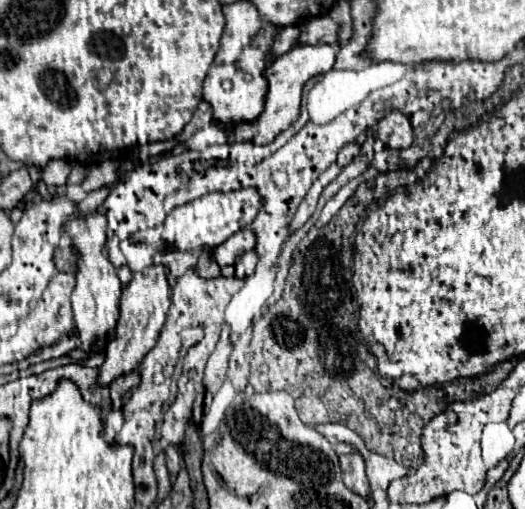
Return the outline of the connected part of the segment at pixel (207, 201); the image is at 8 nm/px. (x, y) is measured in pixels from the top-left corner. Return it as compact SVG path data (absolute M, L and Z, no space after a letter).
M243 188L233 192L211 192L185 206L175 208L163 224L163 240L175 246L177 250L191 250L195 246L213 248L231 238L241 228L249 226L257 216L259 208L261 208L261 196L255 188Z

